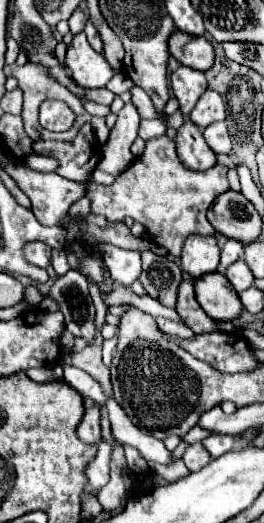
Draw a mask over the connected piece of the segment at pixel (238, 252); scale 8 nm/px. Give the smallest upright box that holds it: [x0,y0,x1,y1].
[219,240,244,272]

